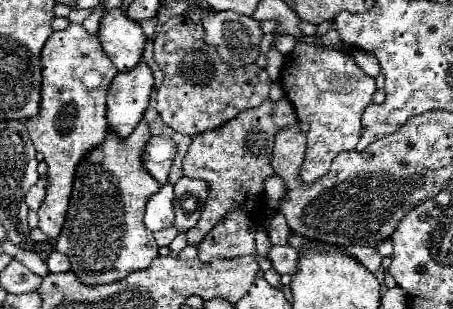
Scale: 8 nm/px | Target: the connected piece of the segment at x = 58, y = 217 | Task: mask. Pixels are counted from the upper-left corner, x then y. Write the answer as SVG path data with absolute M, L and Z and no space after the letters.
M69 24L65 30L51 34L41 50L41 68L41 108L37 116L25 122L25 128L35 150L43 152L49 166L47 196L39 208L39 228L49 240L57 240L69 208L75 170L79 162L105 140L109 130L105 118L105 96L119 70L105 56L99 38L87 34L81 24Z

